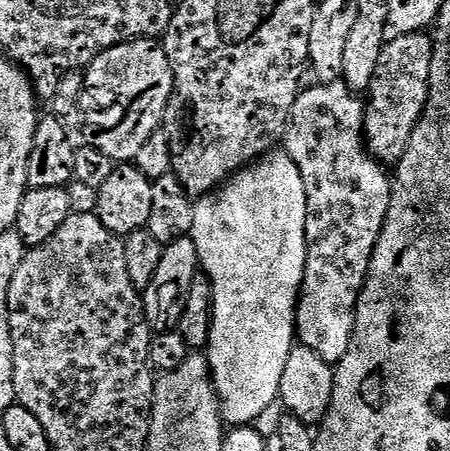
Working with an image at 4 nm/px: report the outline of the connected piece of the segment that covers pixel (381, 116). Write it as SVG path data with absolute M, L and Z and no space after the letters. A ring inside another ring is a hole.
M421 31L389 39L381 50L376 76L366 93L364 139L373 159L384 166L396 166L406 160L433 96L432 40L428 34Z

